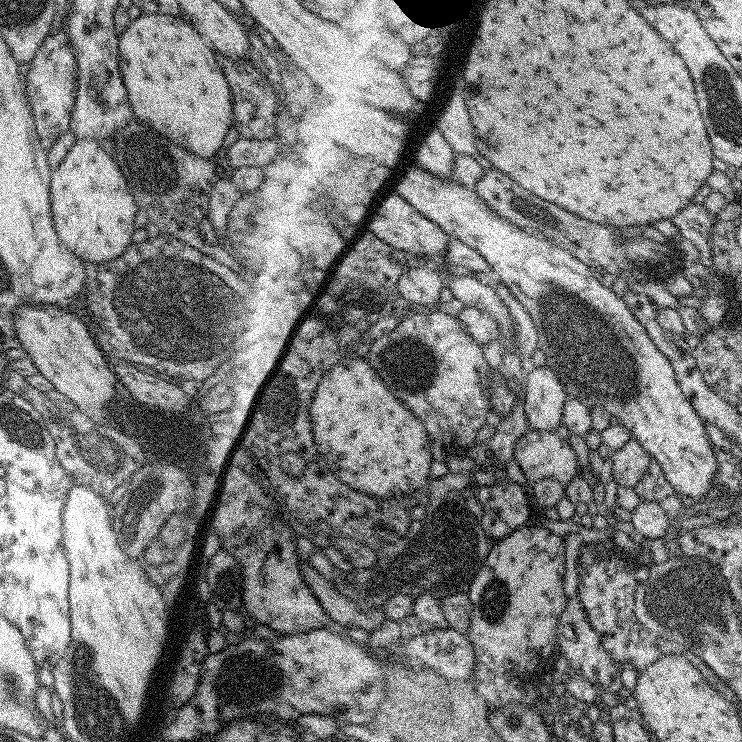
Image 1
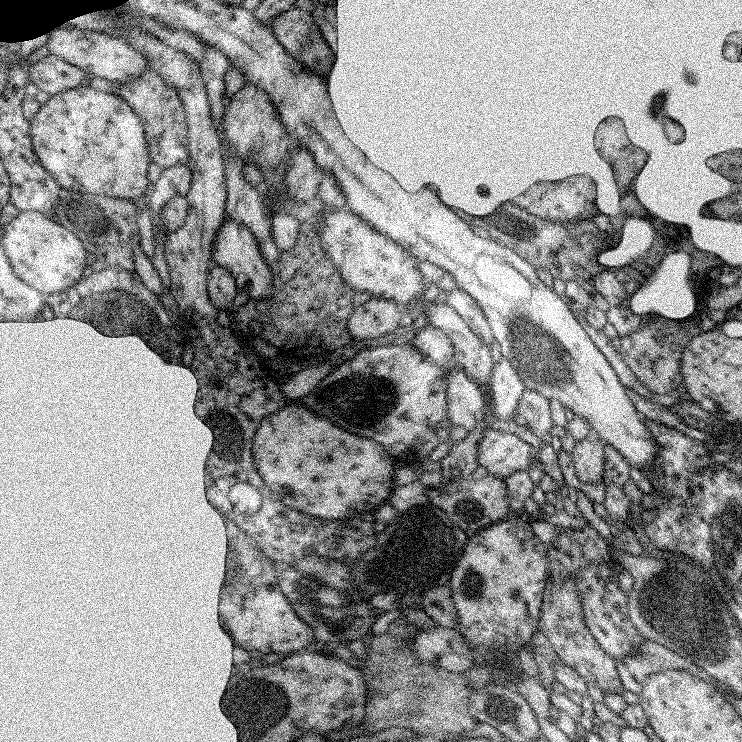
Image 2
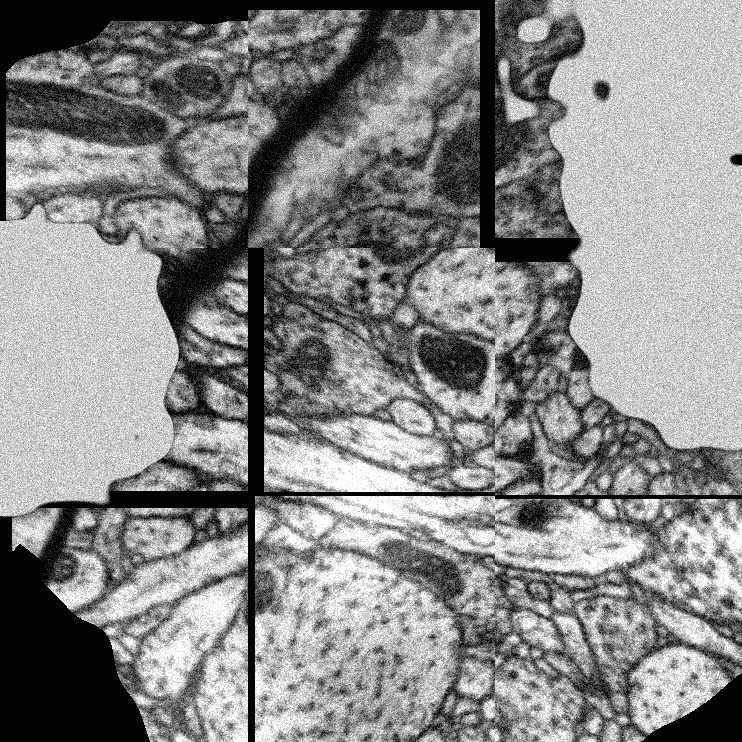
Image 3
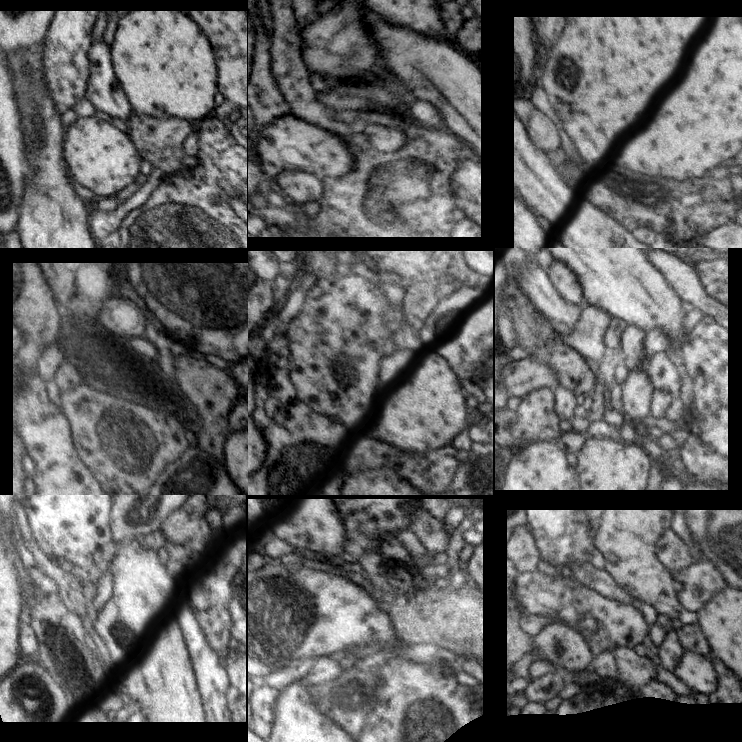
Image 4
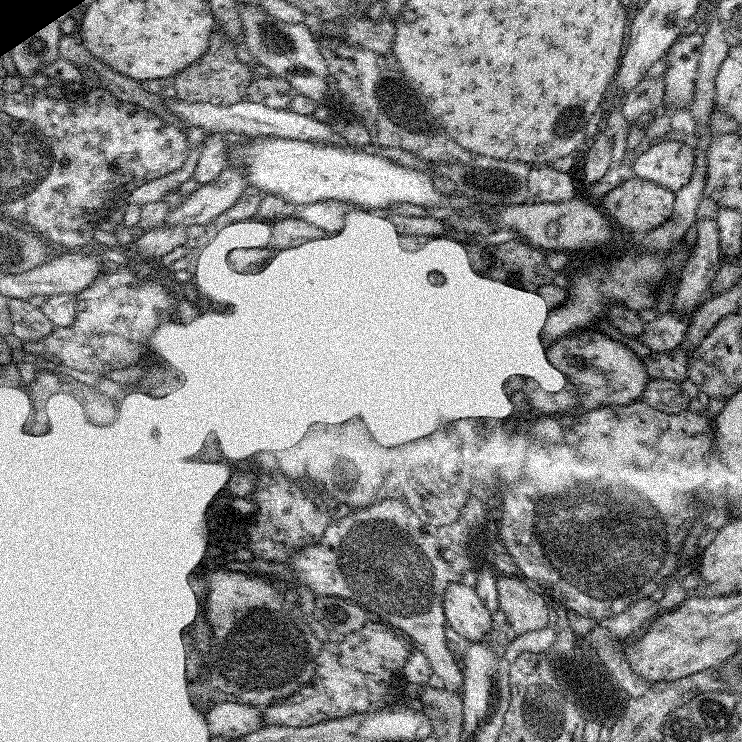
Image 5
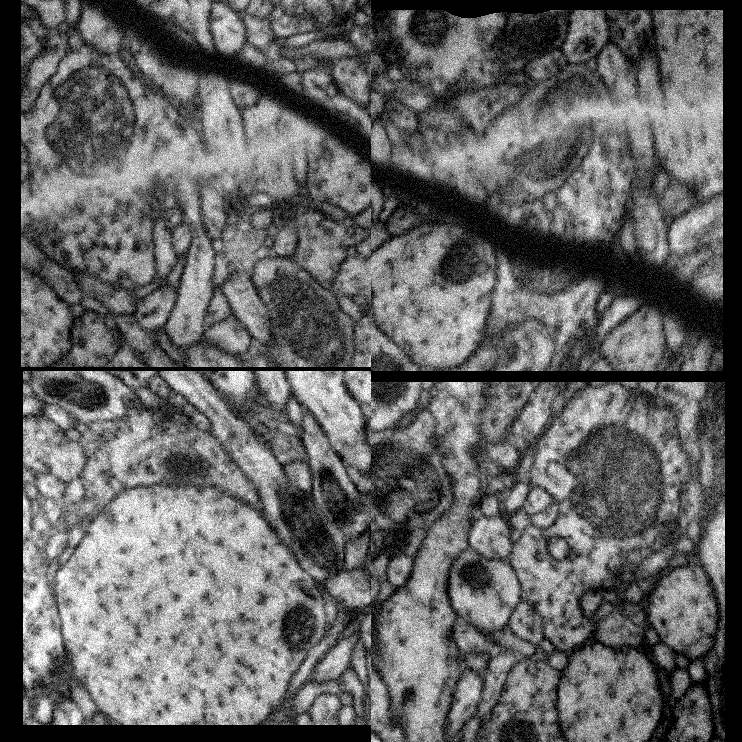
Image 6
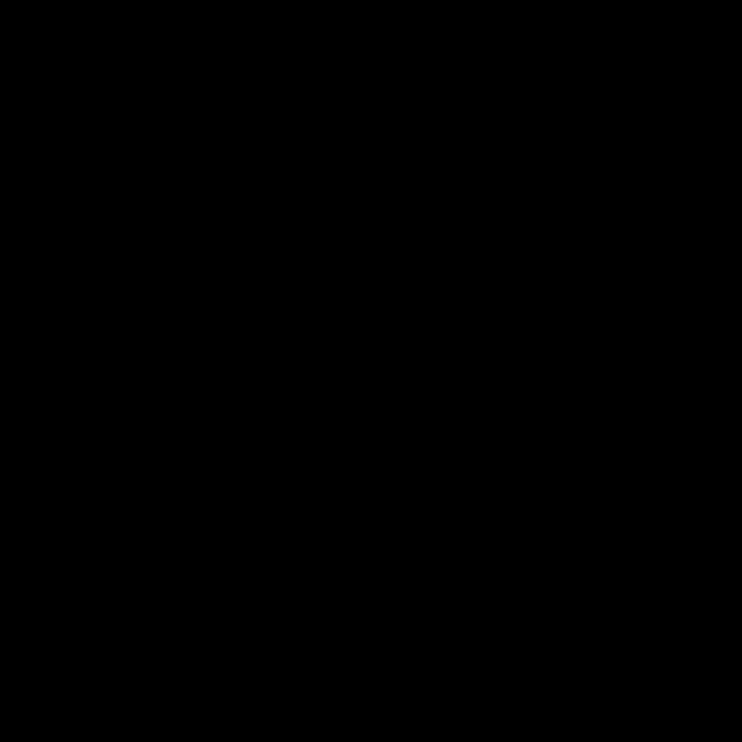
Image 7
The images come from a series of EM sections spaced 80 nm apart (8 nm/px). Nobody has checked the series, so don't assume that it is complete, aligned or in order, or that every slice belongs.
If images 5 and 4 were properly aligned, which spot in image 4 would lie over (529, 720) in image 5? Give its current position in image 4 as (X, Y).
(131, 459)

